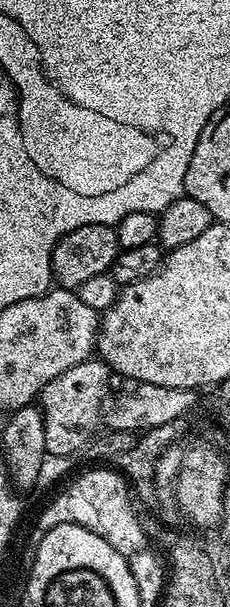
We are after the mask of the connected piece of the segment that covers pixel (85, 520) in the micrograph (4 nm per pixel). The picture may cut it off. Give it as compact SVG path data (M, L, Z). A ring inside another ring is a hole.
M115 468L112 469L88 469L85 473L78 474L41 511L31 540L33 542L42 540L46 531L59 525L81 525L94 531L94 535L106 539L106 543L110 543L110 547L114 547L114 551L118 551L123 557L127 558L145 549L150 537L149 534L148 537L144 534L144 525L140 522L135 507L132 506L133 494L130 492L129 482Z

